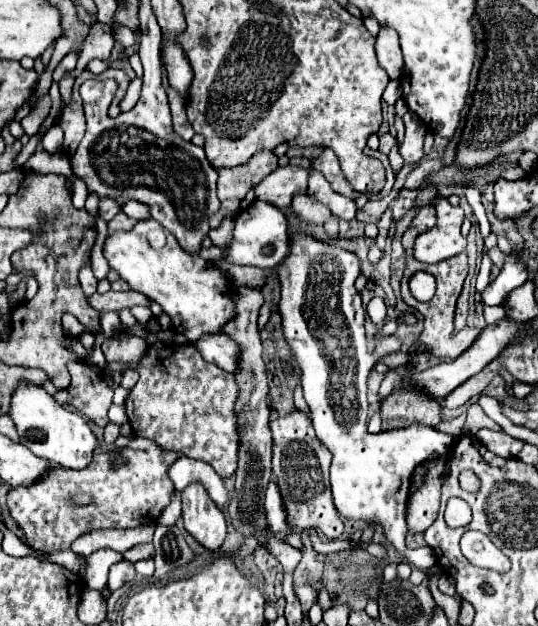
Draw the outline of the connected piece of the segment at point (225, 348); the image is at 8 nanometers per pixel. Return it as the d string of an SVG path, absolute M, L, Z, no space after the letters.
M227 334L201 338L201 342L195 342L195 346L201 350L207 362L223 368L225 372L235 374L239 370L239 344L233 342Z

